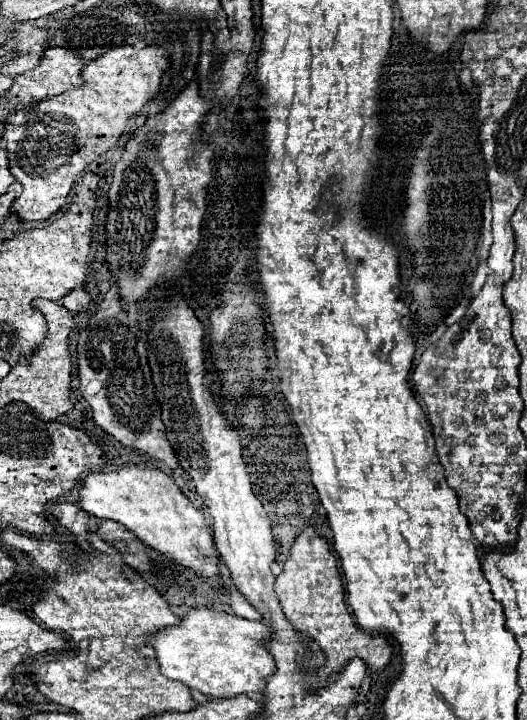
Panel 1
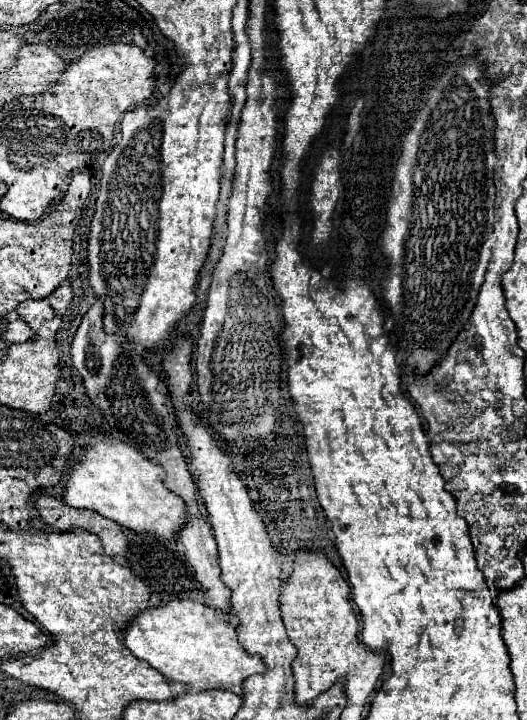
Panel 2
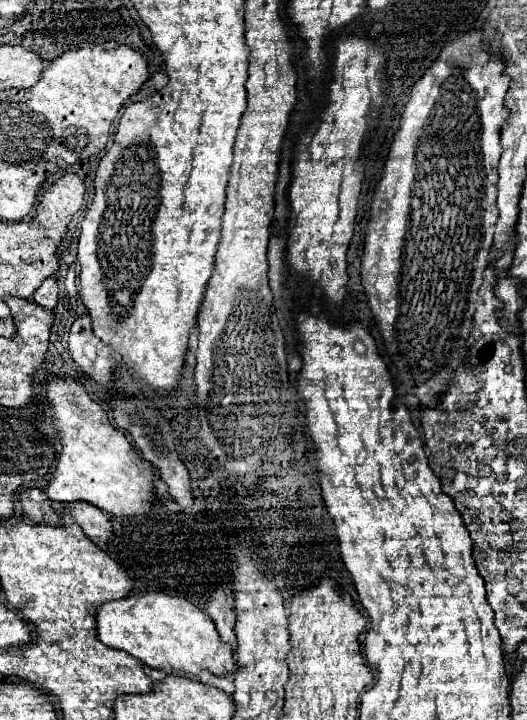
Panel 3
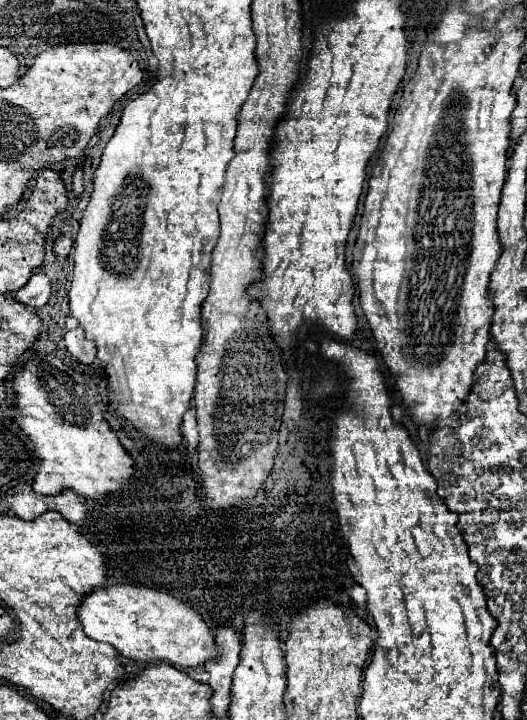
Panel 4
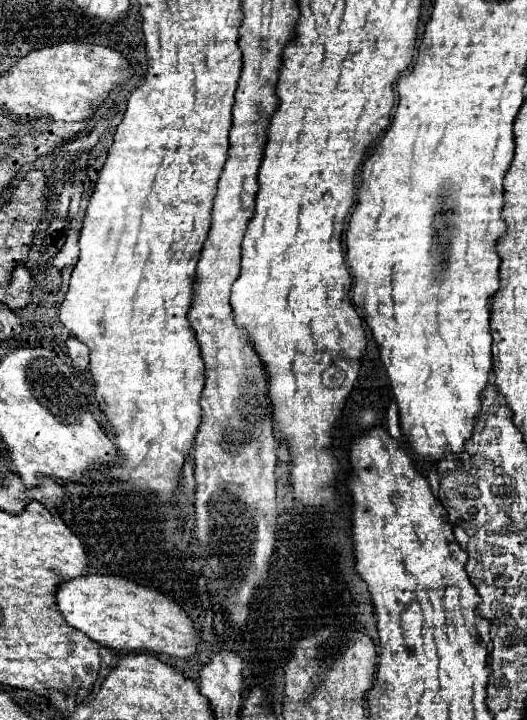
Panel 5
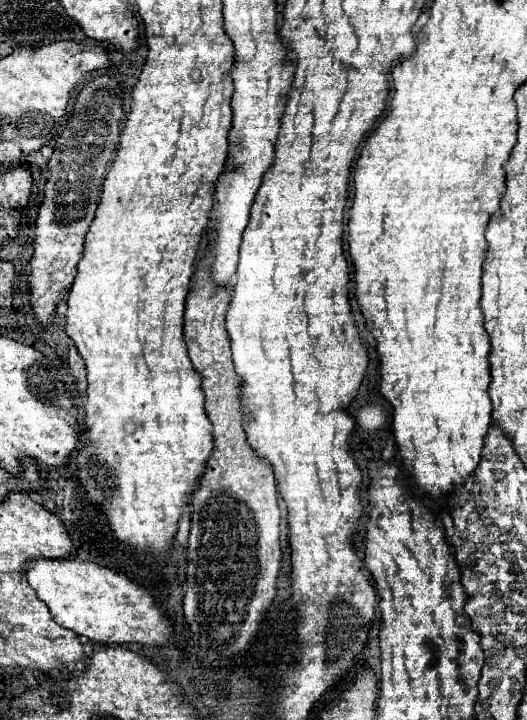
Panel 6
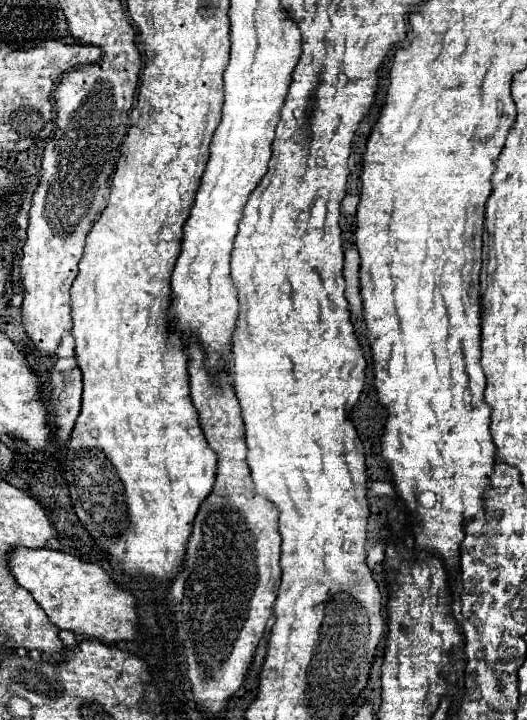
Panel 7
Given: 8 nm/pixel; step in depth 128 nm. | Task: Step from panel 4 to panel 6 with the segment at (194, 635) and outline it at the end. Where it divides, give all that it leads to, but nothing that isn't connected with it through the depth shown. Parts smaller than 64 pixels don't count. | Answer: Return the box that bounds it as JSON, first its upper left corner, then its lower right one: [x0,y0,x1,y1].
[26,558,172,646]

